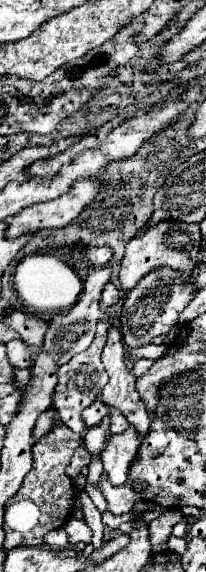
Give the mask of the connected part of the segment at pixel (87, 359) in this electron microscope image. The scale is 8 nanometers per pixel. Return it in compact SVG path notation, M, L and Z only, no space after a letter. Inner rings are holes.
M99 323L97 325L97 333L95 333L95 339L93 343L89 345L87 351L81 351L77 353L69 363L61 365L61 369L57 371L59 375L59 383L55 387L55 395L53 395L53 407L57 409L61 421L73 429L75 433L85 433L87 431L87 425L81 417L83 409L87 409L101 393L101 389L105 387L107 383L107 373L105 373L105 367L101 363L101 351L105 347L105 341L107 341L107 323Z

